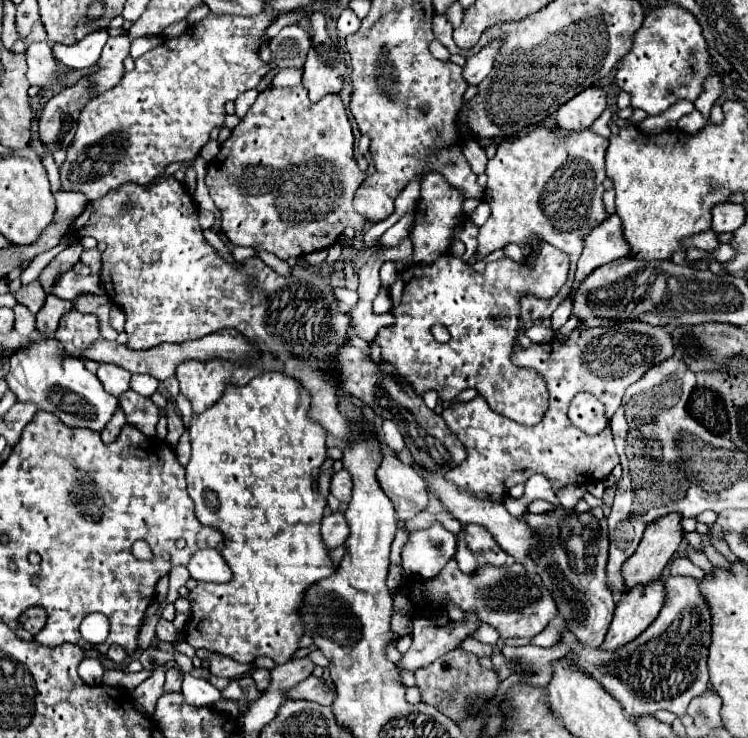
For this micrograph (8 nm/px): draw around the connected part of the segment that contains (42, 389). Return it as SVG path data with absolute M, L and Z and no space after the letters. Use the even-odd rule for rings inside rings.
M41 339L29 347L17 351L9 359L7 383L15 391L17 401L37 403L39 409L57 415L67 427L85 427L101 433L119 409L119 399L111 397L99 379L83 367L81 359L63 357L63 349L57 339Z

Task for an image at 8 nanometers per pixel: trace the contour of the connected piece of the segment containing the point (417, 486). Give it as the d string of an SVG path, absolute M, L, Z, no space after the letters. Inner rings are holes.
M383 451L383 461L377 469L377 481L383 493L395 505L401 521L415 517L429 503L425 479L415 467L401 463L391 451Z

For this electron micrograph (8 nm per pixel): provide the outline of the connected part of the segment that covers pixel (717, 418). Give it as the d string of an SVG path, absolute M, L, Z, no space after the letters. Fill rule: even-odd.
M695 387L693 389L687 411L695 421L699 421L711 433L721 435L721 433L731 431L731 419L725 411L723 399L707 387Z

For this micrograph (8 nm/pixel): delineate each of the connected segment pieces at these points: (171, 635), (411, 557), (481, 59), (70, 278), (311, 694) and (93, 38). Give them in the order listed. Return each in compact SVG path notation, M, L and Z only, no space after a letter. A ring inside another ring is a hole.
M161 619L159 625L157 625L157 637L161 641L167 641L167 643L175 643L175 635L179 635L179 631L173 627L173 623Z
M433 523L429 529L419 529L409 535L401 557L403 569L413 579L431 579L447 565L455 555L455 537L441 523Z
M495 41L495 43L487 45L483 51L479 51L477 55L471 55L471 57L467 59L461 75L463 75L463 79L465 79L469 85L479 85L479 83L485 79L485 75L489 75L491 67L493 67L493 59L495 59L499 47L501 47L501 43Z
M69 271L55 283L53 295L67 299L67 301L73 301L79 295L105 295L105 291L103 291L101 279L97 275L83 277L83 275Z
M307 677L303 683L295 685L285 693L289 699L305 699L305 701L315 701L319 705L331 705L335 699L335 693L329 689L329 685L317 677Z
M95 31L89 33L83 41L79 41L77 45L53 45L53 55L55 59L63 65L63 67L71 67L71 69L89 69L91 65L97 63L101 49L105 45L105 41L109 39L107 31Z

